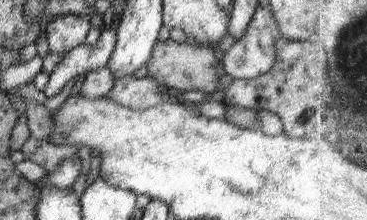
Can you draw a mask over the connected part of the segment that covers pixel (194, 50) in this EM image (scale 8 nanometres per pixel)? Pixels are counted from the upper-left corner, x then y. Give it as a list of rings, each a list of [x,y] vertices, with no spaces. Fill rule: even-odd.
[[[171,39],[158,40],[146,69],[149,71],[148,76],[160,82],[164,88],[174,87],[180,91],[197,89],[210,96],[218,91],[219,86],[218,75],[216,74],[217,55],[215,49],[204,45],[204,43],[200,43],[200,46],[192,46]]]

